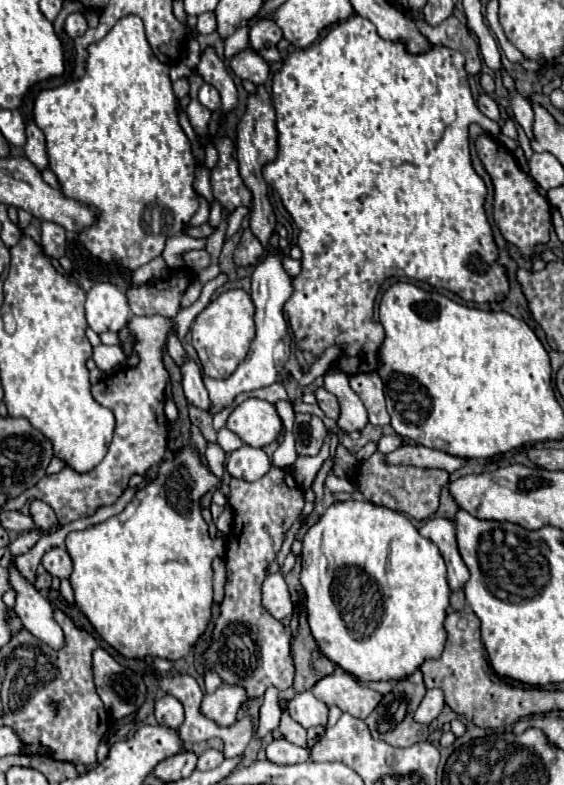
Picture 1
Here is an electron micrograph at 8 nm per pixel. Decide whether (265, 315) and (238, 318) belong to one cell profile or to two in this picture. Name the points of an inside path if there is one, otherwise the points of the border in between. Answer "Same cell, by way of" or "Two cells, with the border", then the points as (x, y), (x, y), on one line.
Two cells, with the border (203, 376), (209, 376), (216, 380), (225, 380), (246, 359), (255, 338), (255, 322), (253, 319), (255, 306), (250, 293)

